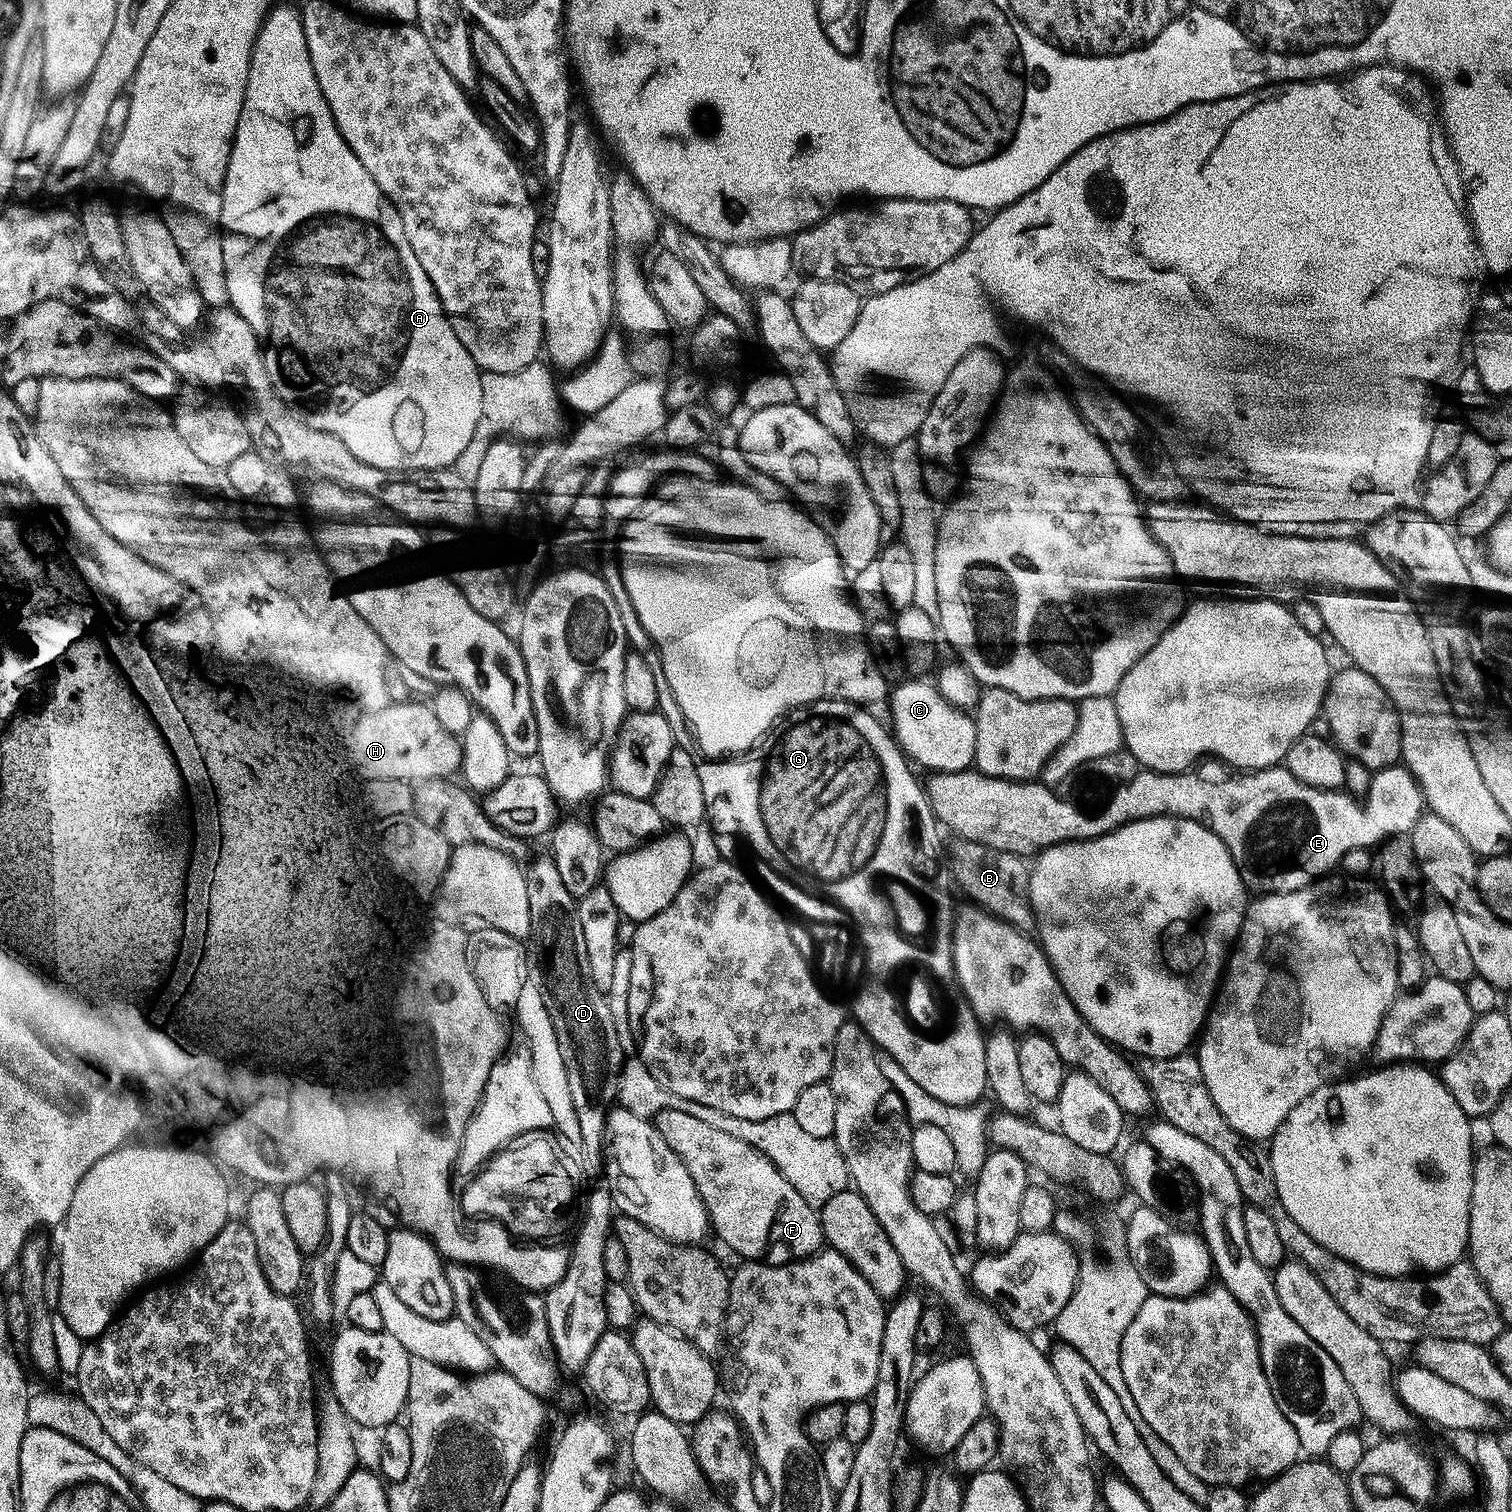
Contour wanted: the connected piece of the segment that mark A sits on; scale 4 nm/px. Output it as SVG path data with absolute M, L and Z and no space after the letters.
M278 6L269 11L260 37L256 39L250 78L246 86L246 102L242 106L242 118L238 122L224 183L220 226L224 237L228 304L238 314L242 314L246 322L250 322L264 349L264 361L266 370L270 370L270 378L278 381L285 397L293 401L301 400L308 407L306 412L312 425L346 442L350 454L354 454L366 466L389 474L455 469L466 446L473 441L482 417L483 378L480 367L476 365L474 358L470 358L470 350L466 350L466 346L458 342L458 334L454 334L454 326L444 312L442 302L434 290L434 282L430 282L430 274L422 270L422 262L418 262L418 254L414 254L414 246L410 246L410 238L406 238L406 226L398 210L389 202L386 194L382 194L378 182L370 178L366 166L358 162L358 154L350 150L346 138L342 138L334 122L334 114L322 94L322 86L318 86L318 78L310 62L304 18L297 9L295 12L292 8Z

